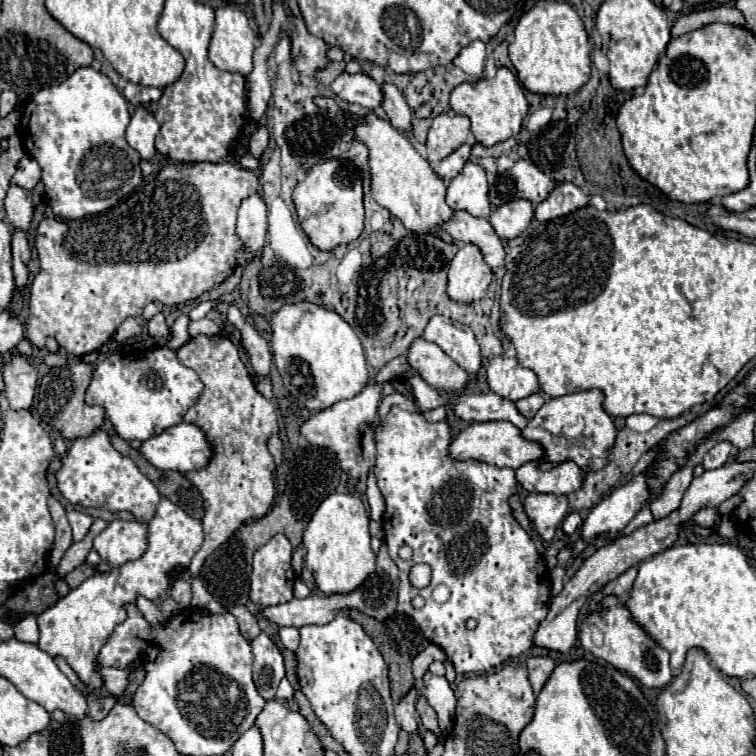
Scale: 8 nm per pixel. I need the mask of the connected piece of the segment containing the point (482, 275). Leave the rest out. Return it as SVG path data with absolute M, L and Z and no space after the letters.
M465 245L457 251L449 265L447 295L457 303L483 301L491 279L493 271L485 265L477 245Z

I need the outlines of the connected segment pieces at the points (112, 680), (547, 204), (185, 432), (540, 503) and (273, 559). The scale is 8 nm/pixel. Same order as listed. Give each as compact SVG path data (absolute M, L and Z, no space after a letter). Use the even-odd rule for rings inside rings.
M101 667L101 669L97 669L99 671L99 675L101 675L101 679L103 679L103 687L111 693L111 695L115 695L115 697L119 697L119 695L123 695L123 691L127 689L127 675L129 675L129 669L113 669L113 667Z
M559 183L549 197L535 207L535 219L545 223L549 219L561 217L565 213L573 213L573 209L581 209L587 205L587 193L581 191L573 183Z
M179 423L141 443L141 455L161 471L197 471L209 463L211 445L201 429Z
M531 493L525 499L525 513L527 513L529 521L535 525L537 533L549 543L553 539L561 519L567 517L567 513L569 513L567 497Z
M275 535L255 551L251 573L251 601L269 607L293 599L295 573L291 569L293 547L285 535Z

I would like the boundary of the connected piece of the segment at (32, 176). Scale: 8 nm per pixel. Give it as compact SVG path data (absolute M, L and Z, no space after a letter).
M25 155L19 163L17 163L17 171L11 179L13 185L19 185L23 189L33 189L41 179L41 167L37 165L37 161L29 155Z

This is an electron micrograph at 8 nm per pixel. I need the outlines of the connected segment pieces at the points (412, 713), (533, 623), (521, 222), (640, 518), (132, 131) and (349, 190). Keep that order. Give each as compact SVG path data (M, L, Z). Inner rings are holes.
M413 687L395 707L395 719L401 725L401 729L415 733L417 731L416 702L418 699L417 690Z
M391 407L389 413L385 415L383 423L381 423L381 429L383 429L383 435L375 435L375 443L377 443L377 463L375 463L375 477L377 477L377 485L385 497L385 513L383 513L383 531L385 531L385 543L387 543L387 549L389 549L389 555L391 559L397 563L399 567L399 577L401 577L401 589L399 589L399 605L397 605L397 611L411 617L417 627L421 629L423 637L435 645L439 645L447 659L453 663L455 671L459 675L469 675L469 673L489 673L493 669L499 669L503 663L507 661L513 661L513 659L519 659L533 643L533 633L537 631L539 623L545 619L547 611L549 611L549 603L551 603L551 579L549 579L549 569L545 565L545 561L541 559L541 555L537 553L535 549L535 543L531 541L531 537L527 535L527 531L517 523L517 519L513 517L513 511L509 507L509 497L517 493L517 479L515 479L515 471L505 467L505 469L499 469L499 467L493 467L493 465L487 465L487 463L481 463L481 461L453 461L449 457L449 441L451 441L451 429L447 425L447 421L439 421L439 423L427 423L423 419L421 413L409 413L409 411L403 411L399 407ZM401 545L409 545L413 549L413 559L411 561L403 561L399 559L397 551ZM415 563L429 563L429 567L433 569L433 577L431 577L431 583L425 587L425 589L415 589L411 583L409 583L409 571ZM437 585L447 585L451 589L451 597L445 601L445 603L435 603L431 599L431 591L437 587ZM415 595L421 595L425 599L425 607L423 609L413 609L411 605L411 599ZM467 619L475 619L477 621L477 627L475 629L467 629L465 623Z
M525 199L505 203L489 217L495 233L503 241L515 239L519 233L523 233L529 227L531 219L533 219L533 203Z
M645 507L645 509L641 509L639 513L637 513L637 517L623 529L623 535L629 535L629 533L633 533L637 527L641 527L641 525L647 525L647 523L651 523L653 521L653 515L651 515L651 511L649 511L649 507Z
M137 107L127 127L127 141L133 149L139 151L141 159L151 159L155 155L153 141L157 133L159 133L159 123L155 121L153 113L145 107Z
M321 161L293 191L293 203L303 231L319 251L353 243L363 233L363 187L359 171L347 161Z

